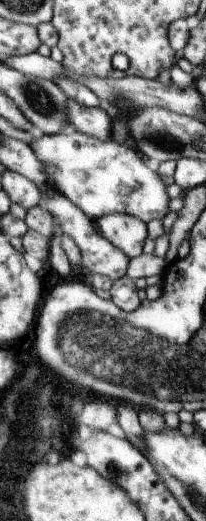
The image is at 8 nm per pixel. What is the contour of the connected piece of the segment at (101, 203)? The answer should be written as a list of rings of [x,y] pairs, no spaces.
[[[76,130],[70,135],[46,136],[37,133],[31,147],[43,161],[58,192],[68,197],[87,217],[95,221],[104,215],[117,212],[131,214],[147,223],[154,219],[162,220],[171,212],[170,203],[173,199],[170,199],[170,195],[168,195],[168,187],[164,183],[164,179],[157,173],[156,168],[150,165],[147,157],[132,146],[128,147],[114,139],[103,141]]]

